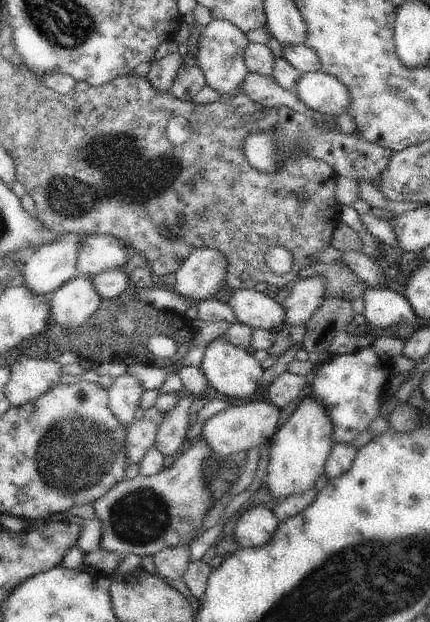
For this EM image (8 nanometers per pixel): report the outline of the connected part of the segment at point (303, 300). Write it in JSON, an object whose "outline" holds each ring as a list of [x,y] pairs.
{"outline":[[[324,275],[296,280],[290,287],[290,295],[282,305],[287,312],[287,324],[306,325],[326,296],[327,278]]]}

